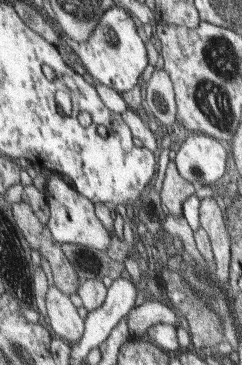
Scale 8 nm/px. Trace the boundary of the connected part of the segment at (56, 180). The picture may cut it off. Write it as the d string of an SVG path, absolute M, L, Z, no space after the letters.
M57 174L47 178L45 192L47 205L50 209L48 231L56 241L68 244L81 244L85 247L95 248L99 251L107 251L112 244L112 234L103 227L95 214L94 203L88 197L82 196L65 178Z

